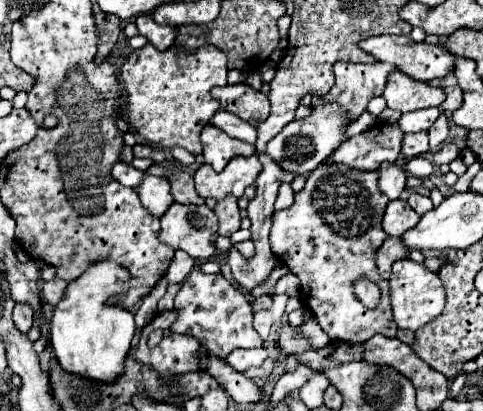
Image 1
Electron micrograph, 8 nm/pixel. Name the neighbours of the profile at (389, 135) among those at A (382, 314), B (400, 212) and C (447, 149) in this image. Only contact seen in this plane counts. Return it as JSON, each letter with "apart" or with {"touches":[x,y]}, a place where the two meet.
{"A":{"touches":[349,167]},"B":"apart","C":"apart"}

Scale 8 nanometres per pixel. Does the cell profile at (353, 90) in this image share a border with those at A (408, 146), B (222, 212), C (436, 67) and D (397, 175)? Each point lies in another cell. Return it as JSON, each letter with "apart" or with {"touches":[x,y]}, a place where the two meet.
{"A":"apart","B":"apart","C":{"touches":[388,63]},"D":"apart"}

